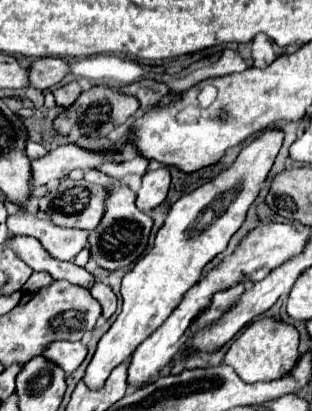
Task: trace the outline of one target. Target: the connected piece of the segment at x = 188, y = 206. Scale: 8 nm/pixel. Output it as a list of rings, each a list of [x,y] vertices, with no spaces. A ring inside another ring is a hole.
[[[280,130],[262,134],[258,140],[242,148],[236,162],[226,168],[226,172],[220,172],[212,182],[200,186],[198,190],[172,204],[164,226],[156,234],[154,246],[136,260],[134,268],[122,280],[122,312],[110,330],[100,338],[96,354],[82,378],[90,390],[100,390],[110,372],[118,364],[126,362],[138,344],[162,326],[162,322],[182,302],[184,294],[200,280],[202,268],[228,246],[228,240],[244,224],[248,208],[258,198],[262,184],[266,182],[274,158],[282,146],[282,138],[284,136]]]

